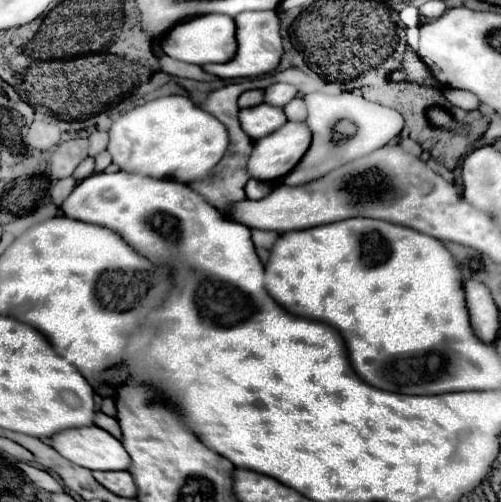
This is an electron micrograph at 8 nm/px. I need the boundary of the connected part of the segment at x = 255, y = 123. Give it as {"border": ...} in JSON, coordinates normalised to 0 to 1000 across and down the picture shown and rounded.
{"border":[[[521,205],[513,213],[481,217],[477,221],[477,245],[481,245],[481,257],[501,277],[521,277],[521,273],[553,261],[553,253],[569,249],[573,233],[569,233],[561,213]]]}

